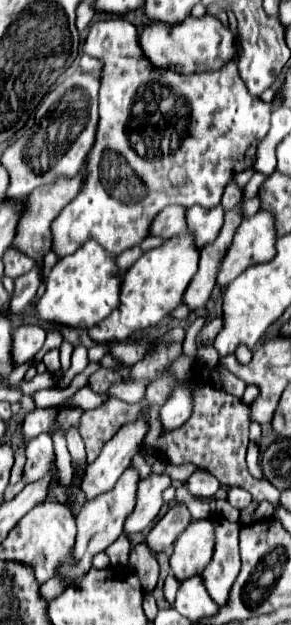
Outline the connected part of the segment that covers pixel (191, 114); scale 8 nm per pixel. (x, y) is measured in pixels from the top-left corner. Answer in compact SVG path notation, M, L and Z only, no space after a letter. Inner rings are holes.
M109 18L109 20L97 20L97 22L93 22L91 28L89 28L89 34L87 34L87 38L85 38L83 52L89 54L89 56L93 56L93 58L99 58L101 62L105 62L105 64L103 64L103 70L101 70L101 90L99 90L99 116L101 116L101 120L99 120L99 126L97 126L97 140L95 140L95 146L91 148L91 152L89 152L89 156L87 156L87 160L85 160L85 166L87 166L87 180L85 180L85 184L83 184L83 190L61 210L61 214L59 214L59 216L55 218L55 222L51 224L51 228L53 228L53 250L55 250L59 256L67 256L67 254L73 254L73 252L75 252L79 246L83 246L87 240L97 240L109 254L117 256L117 254L121 254L123 250L141 244L141 242L149 236L149 232L151 232L151 222L155 220L155 216L157 216L165 206L171 206L171 204L181 204L181 206L185 206L185 208L195 206L195 204L205 206L205 208L217 206L217 204L221 202L221 194L223 194L225 184L227 184L231 178L235 178L239 172L243 172L243 170L247 170L247 168L253 166L255 148L257 148L257 144L265 138L265 134L269 132L271 104L265 104L265 102L261 102L259 98L255 98L255 96L251 96L251 94L247 92L243 80L239 78L237 62L229 62L227 66L223 66L223 70L203 72L203 74L191 74L191 76L183 76L183 74L173 72L173 70L159 70L159 68L155 68L155 66L143 56L139 44L137 44L137 28L135 28L135 24L127 22L125 18ZM149 94L167 94L167 98L171 98L171 102L183 102L183 110L171 110L169 106L165 108L165 106L161 106L163 100L147 100L147 98L151 98ZM137 126L143 126L143 157L137 155L139 154L139 152L137 152L137 150L139 150L139 142L137 142L137 138L139 138L139 134L137 134L139 128L137 128ZM105 152L115 152L115 154L123 156L125 162L131 166L135 174L99 174L99 164L101 164ZM175 166L185 168L187 174L169 174L169 170L175 168Z

